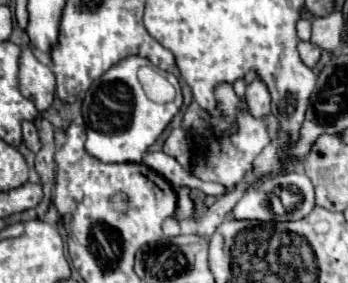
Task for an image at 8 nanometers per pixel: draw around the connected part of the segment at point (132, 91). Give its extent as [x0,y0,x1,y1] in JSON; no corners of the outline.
[82,57,182,163]

